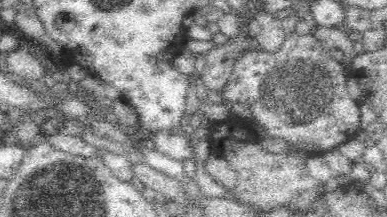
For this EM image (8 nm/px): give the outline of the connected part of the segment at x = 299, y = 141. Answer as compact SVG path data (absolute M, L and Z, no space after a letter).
M293 32L285 35L277 49L257 47L239 54L234 60L229 82L222 88L221 94L229 105L247 106L251 119L263 126L269 137L279 138L308 154L321 154L352 141L360 131L360 102L353 100L347 91L349 74L344 62L331 58L329 49L315 35Z

